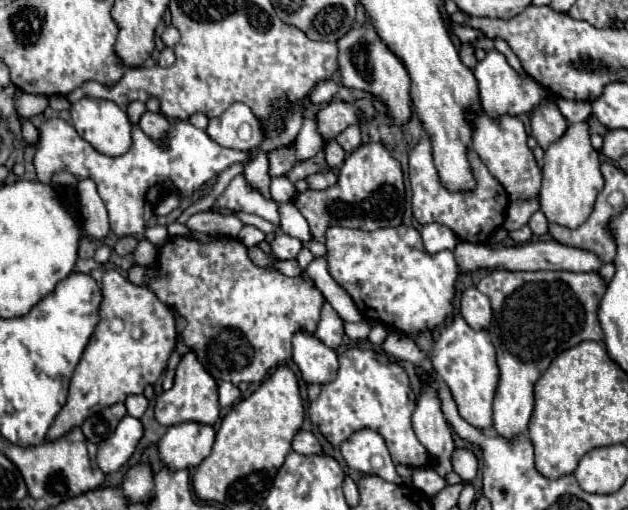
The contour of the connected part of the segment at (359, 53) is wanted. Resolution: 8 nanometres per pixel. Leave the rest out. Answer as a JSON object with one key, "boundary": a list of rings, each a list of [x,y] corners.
{"boundary":[[[369,20],[361,26],[355,24],[345,36],[339,38],[337,46],[339,46],[337,62],[339,62],[341,84],[347,88],[359,88],[359,90],[365,90],[365,92],[379,96],[389,106],[395,124],[407,122],[411,116],[409,74],[407,74],[405,64],[399,60],[399,56],[395,56],[395,52],[391,52],[387,48],[387,44],[383,44],[383,40],[379,40],[375,26]]]}

